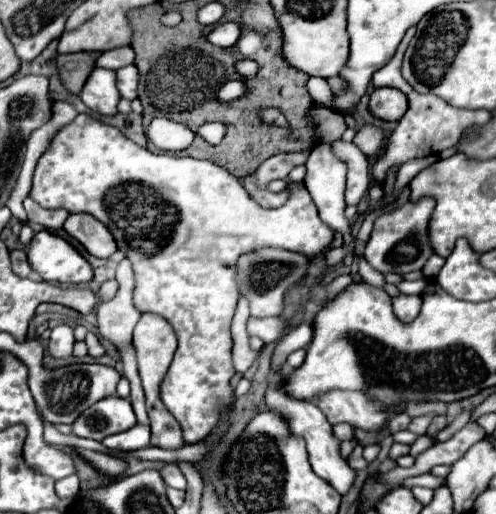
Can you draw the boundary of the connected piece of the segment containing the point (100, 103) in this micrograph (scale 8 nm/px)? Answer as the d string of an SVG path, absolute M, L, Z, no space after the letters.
M94 68L80 92L80 98L90 110L102 116L118 114L118 102L122 96L116 88L116 74L106 68Z

